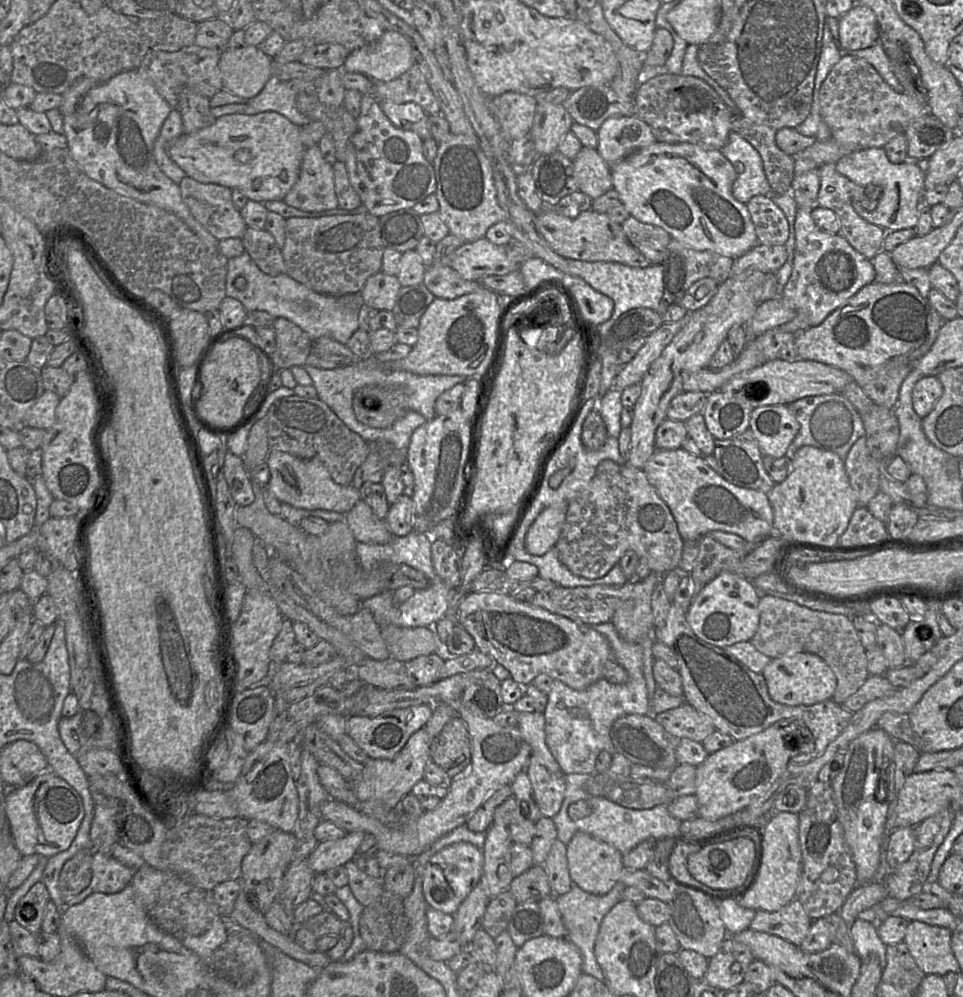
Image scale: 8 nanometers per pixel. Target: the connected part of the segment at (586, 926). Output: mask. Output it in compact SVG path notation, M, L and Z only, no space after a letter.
M617 883L607 894L597 895L584 891L576 884L572 884L569 892L556 896L558 910L567 930L566 938L579 950L582 957L582 972L604 981L604 974L596 961L594 945L600 924L604 916L622 899L627 887Z

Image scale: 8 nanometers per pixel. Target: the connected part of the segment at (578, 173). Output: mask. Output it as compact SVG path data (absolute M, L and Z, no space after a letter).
M582 146L573 160L573 171L579 191L592 200L613 188L611 168L596 148Z

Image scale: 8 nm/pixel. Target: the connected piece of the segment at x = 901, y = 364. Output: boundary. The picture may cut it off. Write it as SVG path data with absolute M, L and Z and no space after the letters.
M872 282L819 325L797 334L795 346L798 358L845 371L875 404L894 410L903 380L932 347L944 322L913 285Z

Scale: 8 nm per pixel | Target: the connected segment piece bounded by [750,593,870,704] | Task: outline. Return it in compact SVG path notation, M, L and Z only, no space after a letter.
M759 593L759 625L750 642L771 659L808 652L821 657L837 679L832 700L842 704L868 679L866 650L854 628L852 619L824 611L813 610L796 602Z

